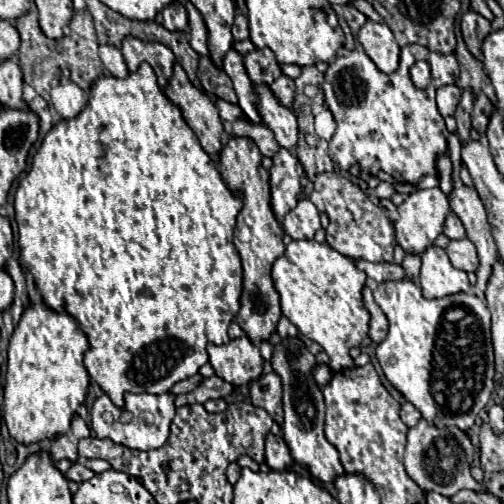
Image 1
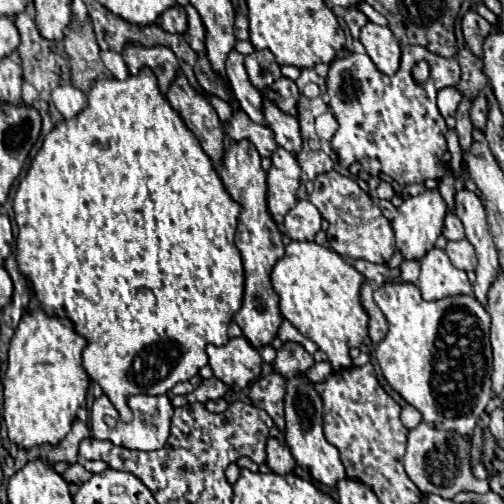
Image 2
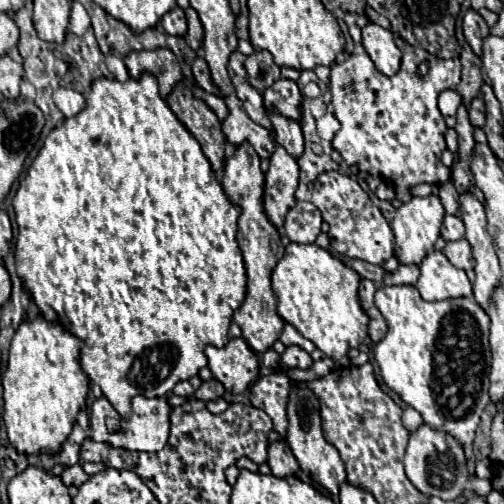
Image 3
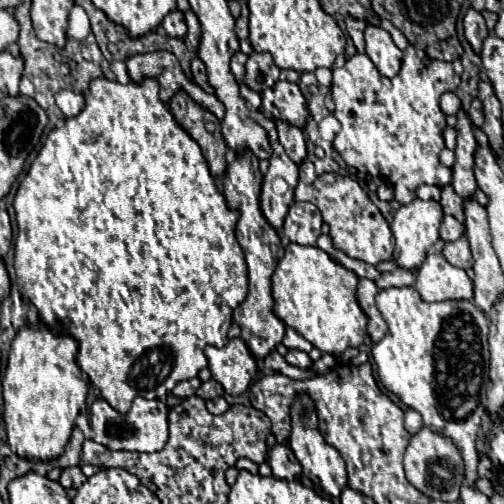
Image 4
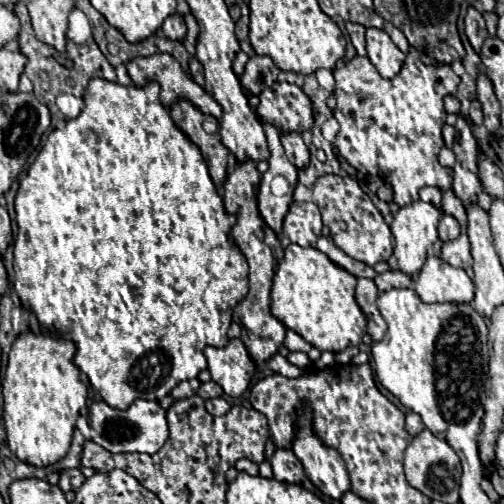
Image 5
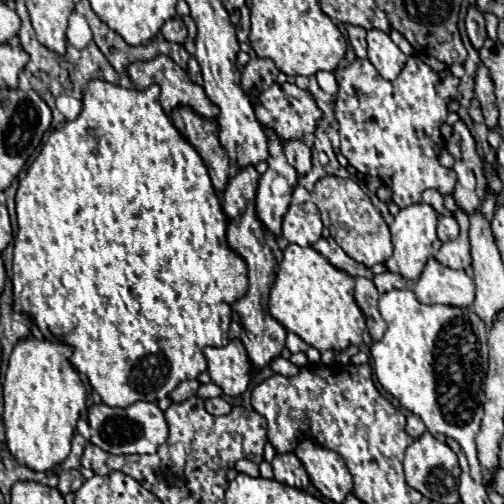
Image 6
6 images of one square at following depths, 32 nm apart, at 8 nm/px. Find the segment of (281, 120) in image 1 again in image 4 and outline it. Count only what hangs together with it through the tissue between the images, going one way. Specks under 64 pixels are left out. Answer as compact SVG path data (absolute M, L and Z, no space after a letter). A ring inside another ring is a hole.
M276 122L276 128L278 128L278 140L284 146L284 150L288 152L288 158L294 164L300 166L306 160L306 156L308 156L302 130L300 128L292 128L288 124L282 124L282 122Z

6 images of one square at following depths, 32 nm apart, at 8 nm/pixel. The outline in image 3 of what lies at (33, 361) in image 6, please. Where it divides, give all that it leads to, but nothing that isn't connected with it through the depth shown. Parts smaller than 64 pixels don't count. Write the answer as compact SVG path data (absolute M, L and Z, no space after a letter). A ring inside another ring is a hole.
M42 316L36 320L26 320L14 334L12 346L10 346L10 358L8 368L2 378L4 388L4 422L8 430L8 440L20 454L58 454L62 444L72 432L72 426L76 422L76 414L86 402L88 394L88 378L80 368L78 354L80 354L82 342L72 336L68 330L64 330L58 324L48 324Z

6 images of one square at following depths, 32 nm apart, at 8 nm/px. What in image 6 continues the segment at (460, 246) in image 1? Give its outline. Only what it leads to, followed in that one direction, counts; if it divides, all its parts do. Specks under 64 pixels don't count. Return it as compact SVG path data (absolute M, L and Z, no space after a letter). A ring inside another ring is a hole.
M468 234L466 236L458 236L456 240L444 242L442 248L436 252L434 256L442 266L454 268L454 270L464 270L470 266L472 258L470 258L470 244L468 244Z

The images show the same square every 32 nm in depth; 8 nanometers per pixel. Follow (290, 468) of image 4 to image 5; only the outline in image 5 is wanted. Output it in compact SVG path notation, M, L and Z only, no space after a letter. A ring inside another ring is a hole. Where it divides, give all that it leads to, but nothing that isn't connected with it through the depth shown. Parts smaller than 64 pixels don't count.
M276 450L270 464L276 480L286 484L300 484L300 486L306 482L304 468L292 450Z

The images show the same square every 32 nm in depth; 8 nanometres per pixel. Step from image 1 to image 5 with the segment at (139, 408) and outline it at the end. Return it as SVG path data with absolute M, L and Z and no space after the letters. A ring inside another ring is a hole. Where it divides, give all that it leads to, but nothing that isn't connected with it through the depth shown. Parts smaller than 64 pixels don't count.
M136 400L128 410L112 408L106 402L94 402L90 406L90 428L92 428L92 442L114 454L122 452L156 454L160 446L168 440L166 412L164 408L160 408L158 402L148 400Z

